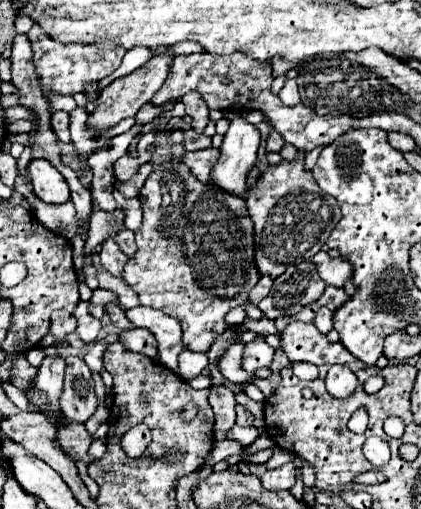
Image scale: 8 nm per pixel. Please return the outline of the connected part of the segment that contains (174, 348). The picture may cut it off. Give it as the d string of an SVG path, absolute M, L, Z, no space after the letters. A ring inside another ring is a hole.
M134 306L126 310L126 316L134 326L146 328L156 336L160 362L162 366L176 370L178 366L178 354L184 350L182 332L178 326L178 320L170 318L168 314L162 314L160 310L148 308L148 306Z

